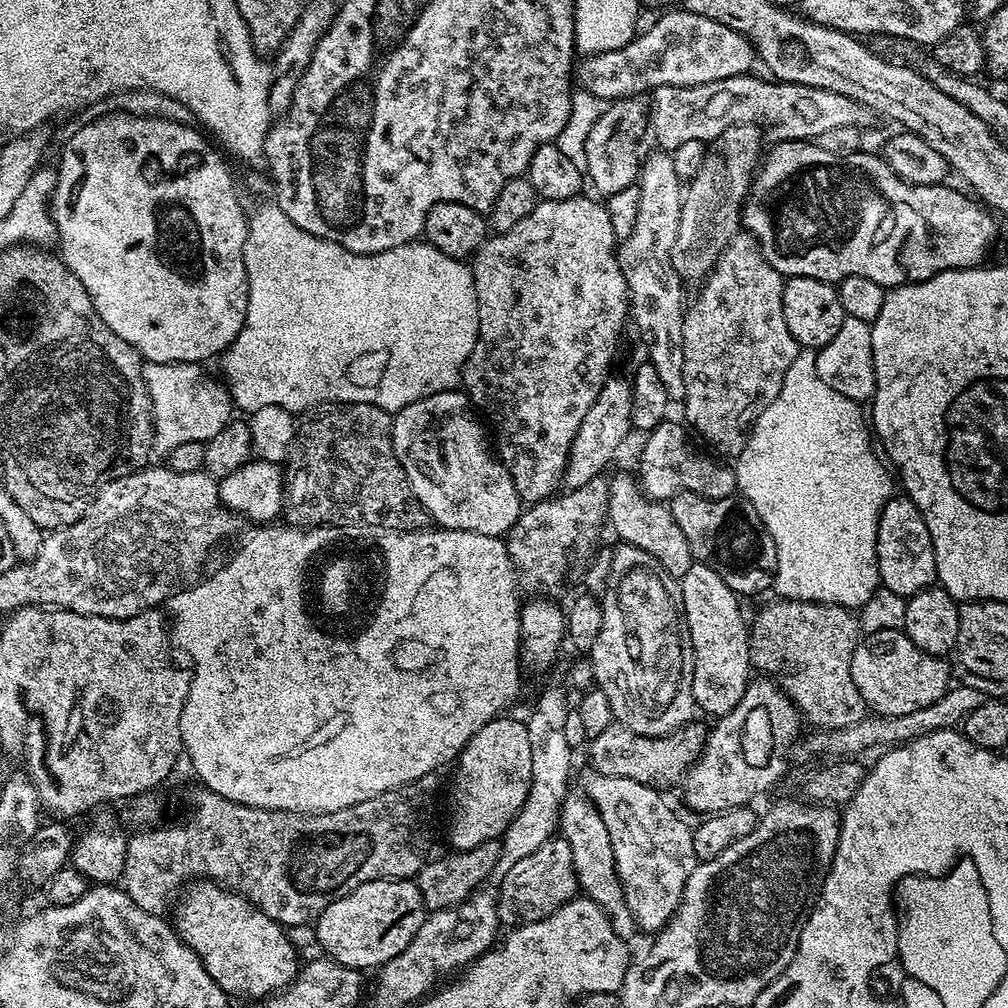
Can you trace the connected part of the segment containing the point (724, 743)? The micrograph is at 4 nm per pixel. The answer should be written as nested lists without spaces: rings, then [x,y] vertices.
[[[756,679],[747,684],[741,701],[729,713],[713,723],[716,725],[707,733],[702,754],[692,763],[692,769],[683,778],[684,800],[694,811],[700,812],[699,814],[729,812],[732,808],[751,805],[752,799],[770,791],[783,778],[784,771],[788,768],[789,753],[793,751],[794,741],[801,735],[800,711],[793,706],[792,699],[776,685],[775,680]]]

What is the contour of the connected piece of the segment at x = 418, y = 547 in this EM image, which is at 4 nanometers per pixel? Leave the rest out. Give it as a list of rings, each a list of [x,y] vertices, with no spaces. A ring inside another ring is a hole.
[[[356,515],[354,519],[349,521],[335,521],[331,525],[324,525],[323,528],[312,528],[305,530],[303,528],[294,528],[291,526],[279,526],[280,528],[272,528],[276,526],[260,526],[256,533],[237,550],[232,556],[229,564],[224,564],[217,570],[213,576],[205,578],[201,584],[193,583],[189,592],[185,590],[177,590],[168,597],[166,601],[166,616],[170,621],[170,636],[176,644],[192,659],[192,664],[196,667],[196,676],[191,677],[188,685],[188,697],[182,706],[182,718],[180,719],[180,742],[183,751],[186,753],[186,760],[192,763],[192,768],[196,771],[196,776],[201,785],[210,790],[214,790],[214,794],[222,794],[222,798],[230,798],[230,802],[238,802],[245,804],[251,808],[265,808],[266,810],[282,810],[283,812],[337,812],[343,808],[354,806],[358,802],[366,802],[366,798],[374,798],[378,794],[382,794],[386,790],[394,790],[401,788],[407,784],[415,784],[424,776],[433,775],[443,764],[451,765],[453,761],[460,755],[460,751],[470,742],[470,738],[474,734],[478,734],[478,730],[482,730],[482,726],[486,726],[486,722],[496,719],[505,711],[504,708],[516,695],[520,692],[520,672],[522,673],[522,665],[520,663],[520,606],[521,601],[516,600],[516,592],[518,593],[518,581],[516,574],[512,570],[512,565],[508,563],[507,545],[498,538],[490,538],[486,534],[478,534],[477,532],[467,532],[466,530],[458,530],[457,528],[445,530],[440,536],[413,536],[404,537],[404,528],[396,528],[391,525],[377,524],[364,519],[364,516]],[[301,556],[315,556],[315,562],[318,564],[337,564],[340,561],[347,561],[348,564],[360,564],[360,568],[364,568],[364,574],[370,570],[370,564],[382,564],[384,559],[389,556],[392,559],[391,579],[386,586],[386,595],[384,600],[375,605],[374,611],[371,613],[370,619],[359,629],[360,632],[353,640],[347,640],[344,636],[327,636],[320,628],[312,625],[312,620],[307,616],[306,605],[298,599],[298,570],[295,568],[294,560],[300,559]]]

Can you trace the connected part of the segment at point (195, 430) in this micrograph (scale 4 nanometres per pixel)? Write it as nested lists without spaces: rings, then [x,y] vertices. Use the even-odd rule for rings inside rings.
[[[143,363],[143,378],[152,402],[154,434],[151,449],[170,456],[185,442],[207,443],[229,423],[234,405],[227,387],[214,380],[201,363]]]

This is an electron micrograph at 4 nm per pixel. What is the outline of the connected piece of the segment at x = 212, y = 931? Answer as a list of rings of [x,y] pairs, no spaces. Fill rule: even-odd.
[[[197,880],[183,889],[182,895],[175,901],[175,912],[174,927],[180,940],[190,946],[194,954],[198,954],[202,966],[206,966],[206,974],[210,974],[210,978],[214,978],[214,982],[218,982],[220,989],[229,997],[245,996],[249,1002],[263,1000],[265,996],[281,992],[296,979],[298,951],[288,941],[287,931],[237,892],[221,888],[211,880]]]

